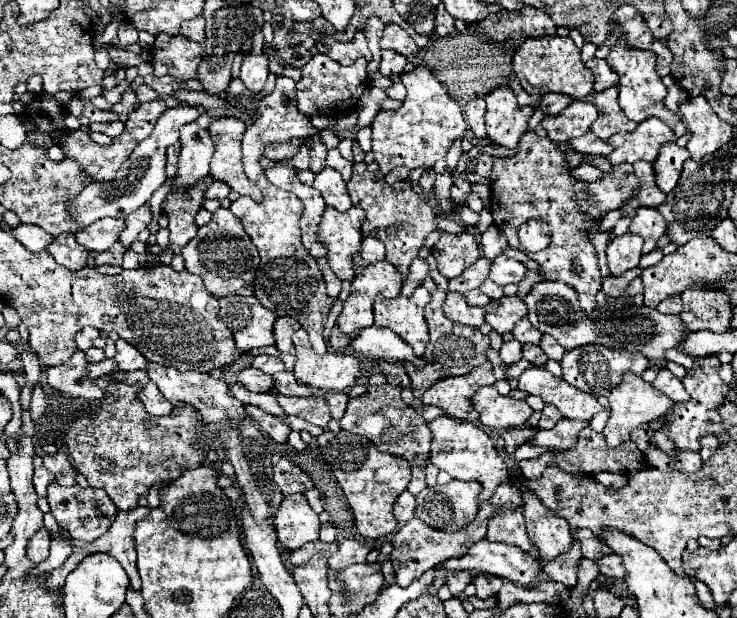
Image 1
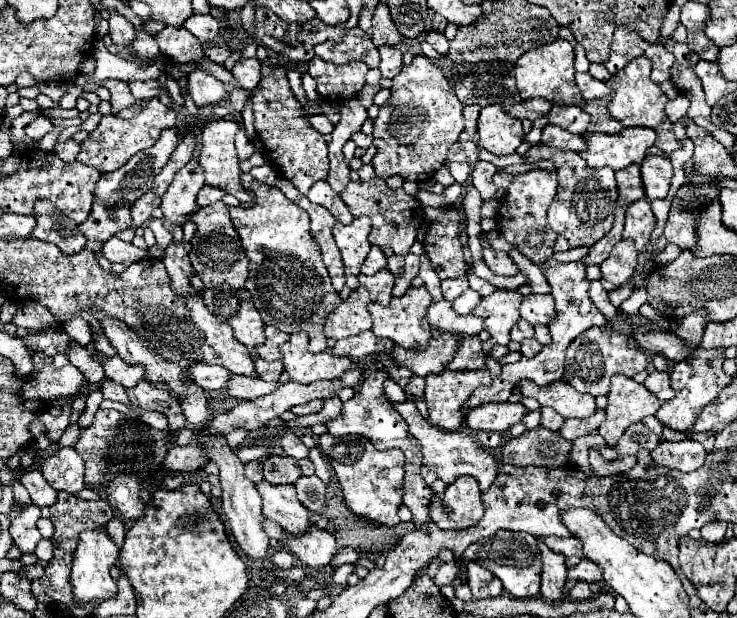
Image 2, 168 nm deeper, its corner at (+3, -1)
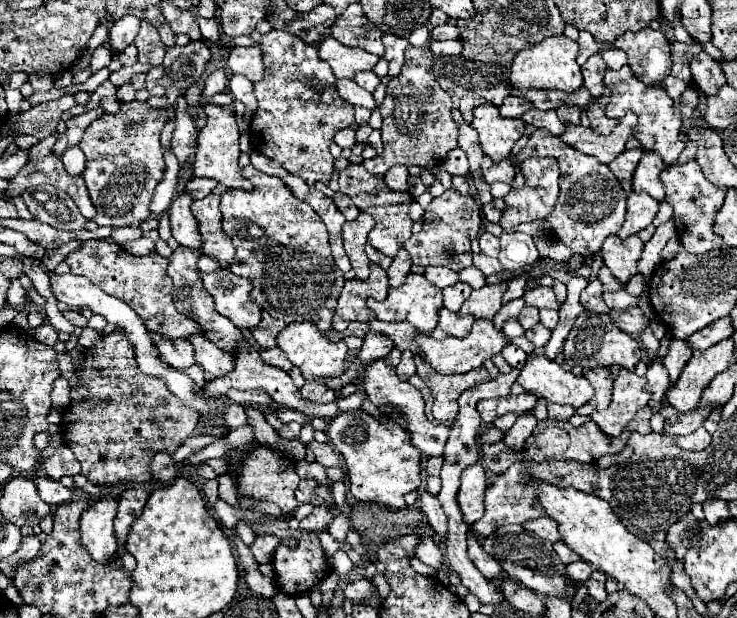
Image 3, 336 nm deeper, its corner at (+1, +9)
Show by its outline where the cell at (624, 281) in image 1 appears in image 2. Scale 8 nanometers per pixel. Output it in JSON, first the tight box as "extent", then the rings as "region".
{"extent":[590,280,616,320],"region":[[[594,280],[592,286],[590,286],[590,300],[596,304],[596,308],[598,308],[608,320],[614,320],[614,318],[616,318],[616,308],[610,304],[608,292],[602,288],[602,284],[600,284],[598,280]]]}

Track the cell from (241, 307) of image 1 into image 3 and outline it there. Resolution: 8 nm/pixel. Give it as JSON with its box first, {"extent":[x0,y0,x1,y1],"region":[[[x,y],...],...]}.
{"extent":[202,268,260,330],"region":[[[220,268],[212,274],[202,274],[202,284],[214,298],[216,312],[230,318],[236,328],[246,330],[260,324],[260,306],[250,298],[252,282],[248,282],[248,278]]]}

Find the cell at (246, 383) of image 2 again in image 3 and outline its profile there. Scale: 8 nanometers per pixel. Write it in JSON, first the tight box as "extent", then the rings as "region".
{"extent":[190,336,234,378],"region":[[[196,336],[196,338],[190,338],[190,342],[196,350],[196,360],[204,368],[204,372],[218,378],[218,376],[224,376],[234,370],[232,356],[226,350],[218,350],[218,346],[208,342],[208,338]]]}

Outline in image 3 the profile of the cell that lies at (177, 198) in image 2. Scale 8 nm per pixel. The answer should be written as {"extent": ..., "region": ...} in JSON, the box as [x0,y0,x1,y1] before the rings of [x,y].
{"extent":[170,190,200,248],"region":[[[182,190],[176,200],[170,206],[170,226],[172,226],[172,236],[178,240],[182,246],[190,248],[200,248],[200,234],[198,234],[198,222],[190,210],[194,198],[190,192]]]}

